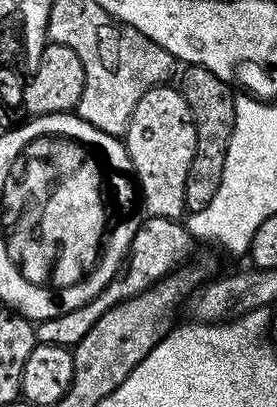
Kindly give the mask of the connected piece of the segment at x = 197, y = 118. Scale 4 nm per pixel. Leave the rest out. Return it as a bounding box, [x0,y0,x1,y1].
[178,64,236,212]

